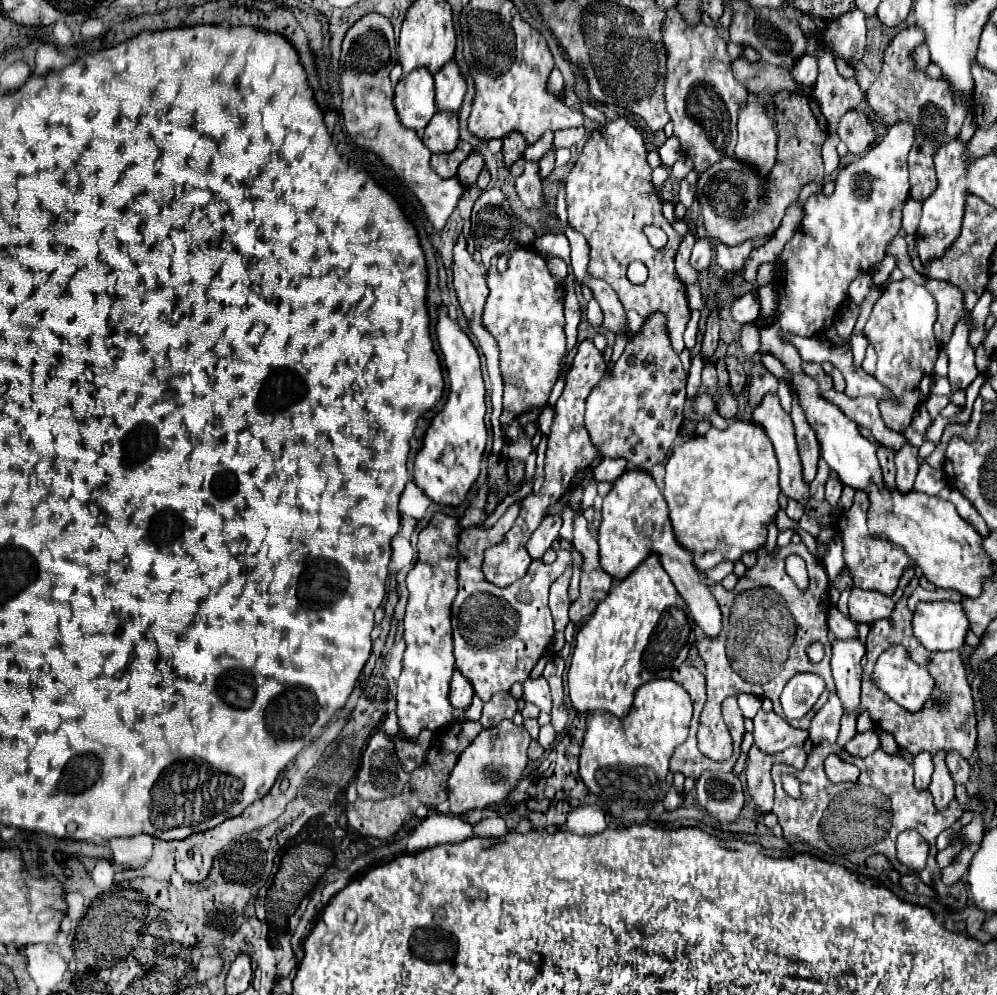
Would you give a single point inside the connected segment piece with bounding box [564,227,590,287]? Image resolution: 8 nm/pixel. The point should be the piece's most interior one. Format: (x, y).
(579, 250)

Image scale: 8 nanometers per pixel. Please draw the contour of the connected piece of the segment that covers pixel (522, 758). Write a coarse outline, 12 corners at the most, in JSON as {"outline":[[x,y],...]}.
{"outline":[[510,719],[478,737],[448,779],[450,813],[506,799],[530,735]]}

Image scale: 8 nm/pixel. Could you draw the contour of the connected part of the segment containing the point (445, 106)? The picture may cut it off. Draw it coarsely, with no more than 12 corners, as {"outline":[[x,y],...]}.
{"outline":[[456,61],[434,73],[436,109],[458,111],[466,81]]}

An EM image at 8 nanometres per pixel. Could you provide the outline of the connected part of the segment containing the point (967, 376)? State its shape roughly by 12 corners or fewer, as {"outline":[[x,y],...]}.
{"outline":[[958,323],[944,345],[952,391],[976,377],[968,325]]}

